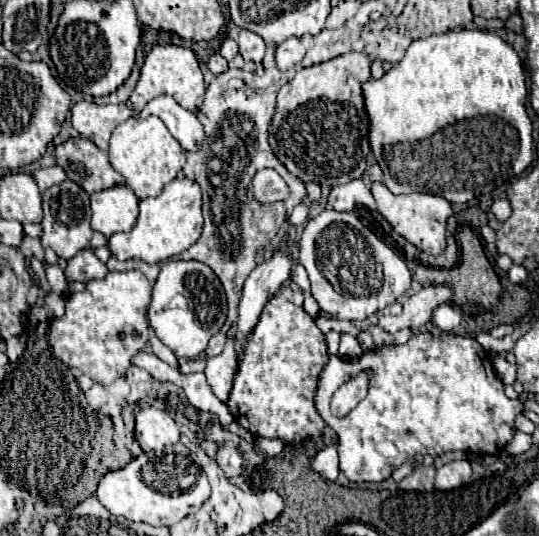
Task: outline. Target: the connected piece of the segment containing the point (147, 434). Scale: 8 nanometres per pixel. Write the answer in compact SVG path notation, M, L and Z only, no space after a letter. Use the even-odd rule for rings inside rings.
M141 407L135 415L135 435L143 451L159 449L179 441L179 429L171 413L157 407Z

